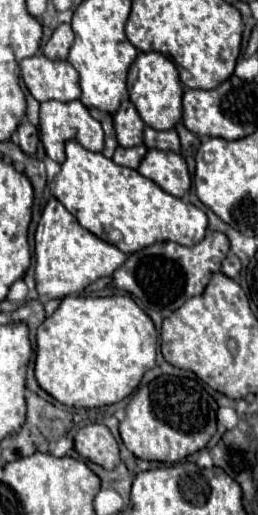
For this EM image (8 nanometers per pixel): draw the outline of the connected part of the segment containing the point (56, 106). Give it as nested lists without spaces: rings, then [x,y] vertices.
[[[51,99],[51,101],[41,103],[41,125],[39,125],[39,129],[41,129],[41,143],[45,145],[47,155],[57,163],[63,163],[65,143],[71,141],[71,139],[75,139],[77,143],[81,143],[89,151],[103,151],[103,129],[101,129],[101,123],[91,117],[89,109],[81,101],[61,103],[61,101]]]

